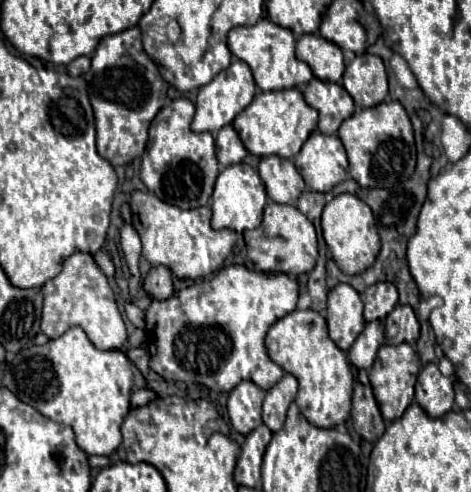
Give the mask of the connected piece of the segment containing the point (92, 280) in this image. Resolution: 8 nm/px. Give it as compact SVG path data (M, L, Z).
M73 253L63 261L61 273L43 285L43 319L41 331L49 339L57 339L71 327L81 327L97 349L121 349L127 341L123 317L117 309L113 289L107 275L99 269L93 255Z

